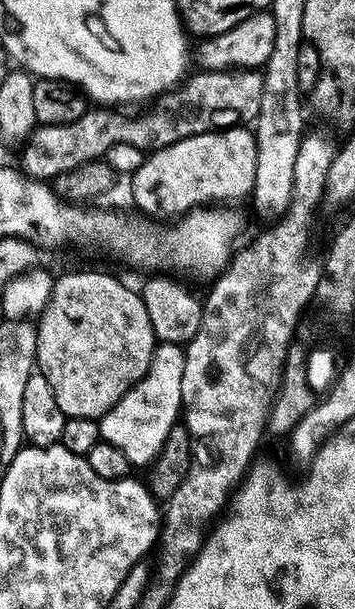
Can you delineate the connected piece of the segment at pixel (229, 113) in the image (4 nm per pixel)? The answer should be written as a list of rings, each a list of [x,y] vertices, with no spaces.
[[[201,69],[198,72],[198,75],[190,74],[180,85],[160,96],[148,108],[150,111],[146,115],[137,115],[134,119],[129,115],[119,115],[115,109],[86,109],[83,117],[70,123],[34,126],[23,143],[25,148],[21,151],[20,170],[31,179],[52,181],[59,173],[67,173],[67,169],[100,160],[111,145],[135,145],[135,149],[148,153],[199,133],[225,131],[256,120],[259,101],[263,97],[263,74],[260,70]]]

